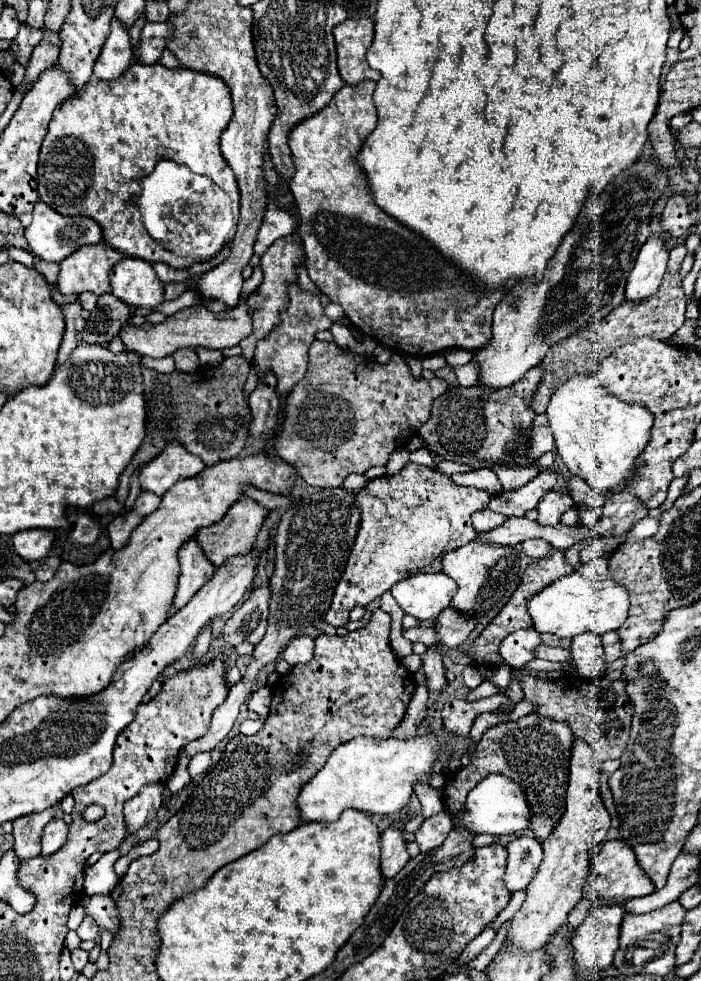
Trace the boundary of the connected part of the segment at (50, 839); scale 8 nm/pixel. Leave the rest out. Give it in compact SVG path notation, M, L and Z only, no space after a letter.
M52 819L42 831L42 855L56 853L68 837L68 825L62 819Z

